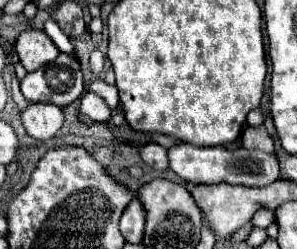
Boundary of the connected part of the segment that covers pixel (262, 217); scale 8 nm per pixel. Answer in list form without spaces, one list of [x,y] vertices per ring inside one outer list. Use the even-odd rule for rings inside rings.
[[[259,209],[255,215],[253,215],[253,219],[251,219],[251,223],[255,225],[255,227],[267,227],[269,223],[273,223],[273,219],[275,219],[275,213],[273,211],[269,211],[269,209]]]

